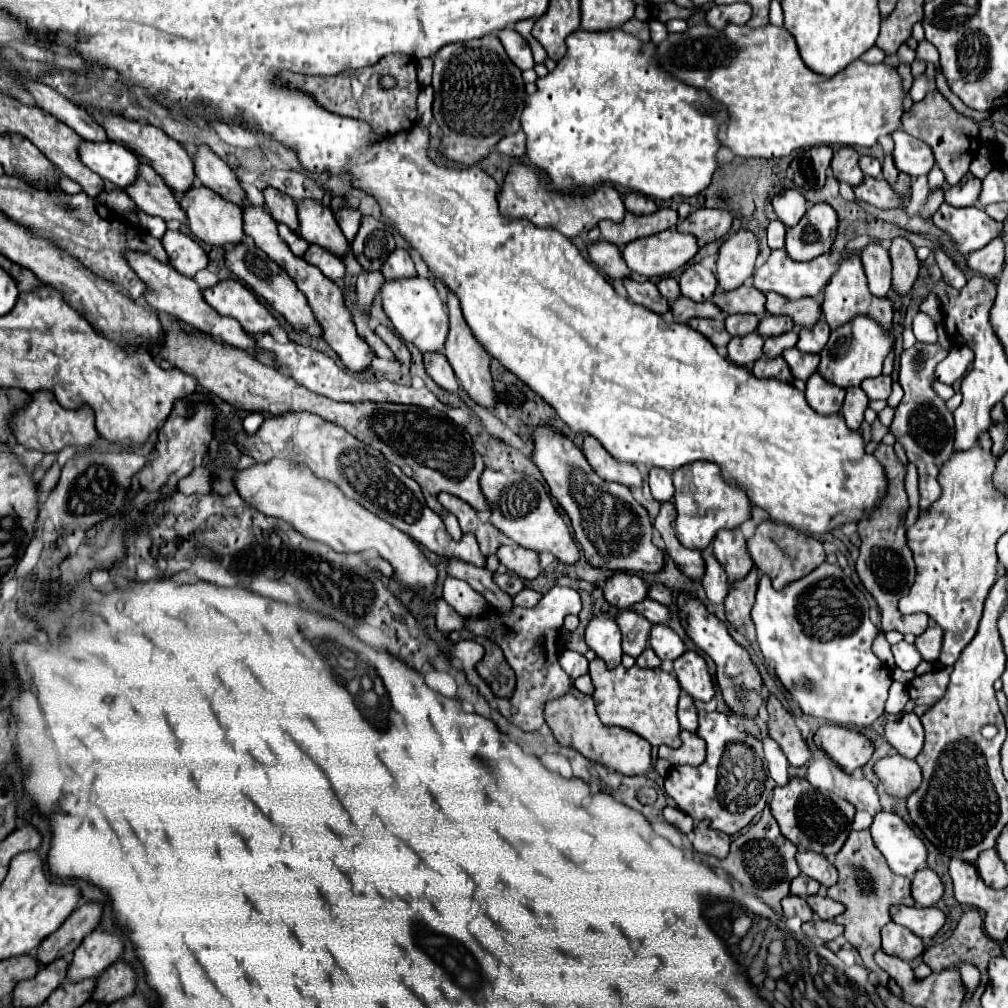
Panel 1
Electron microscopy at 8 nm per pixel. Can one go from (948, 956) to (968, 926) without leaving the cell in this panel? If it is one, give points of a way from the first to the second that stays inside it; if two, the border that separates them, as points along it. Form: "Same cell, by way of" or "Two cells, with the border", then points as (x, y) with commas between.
Same cell, by way of (957, 940)

